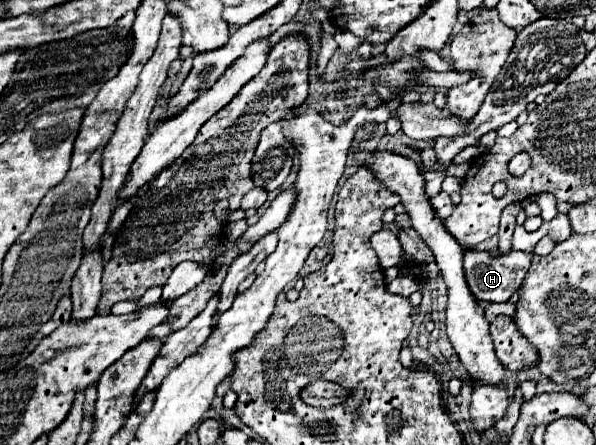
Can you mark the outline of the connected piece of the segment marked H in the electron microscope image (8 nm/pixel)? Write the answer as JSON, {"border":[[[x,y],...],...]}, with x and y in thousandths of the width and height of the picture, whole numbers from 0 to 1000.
{"border":[[[782,560],[779,564],[779,613],[782,613],[785,645],[802,676],[829,676],[829,681],[852,676],[872,645],[889,600],[889,587],[893,587],[893,569],[876,569],[876,564],[856,564],[846,578],[832,578],[819,564]]]}

